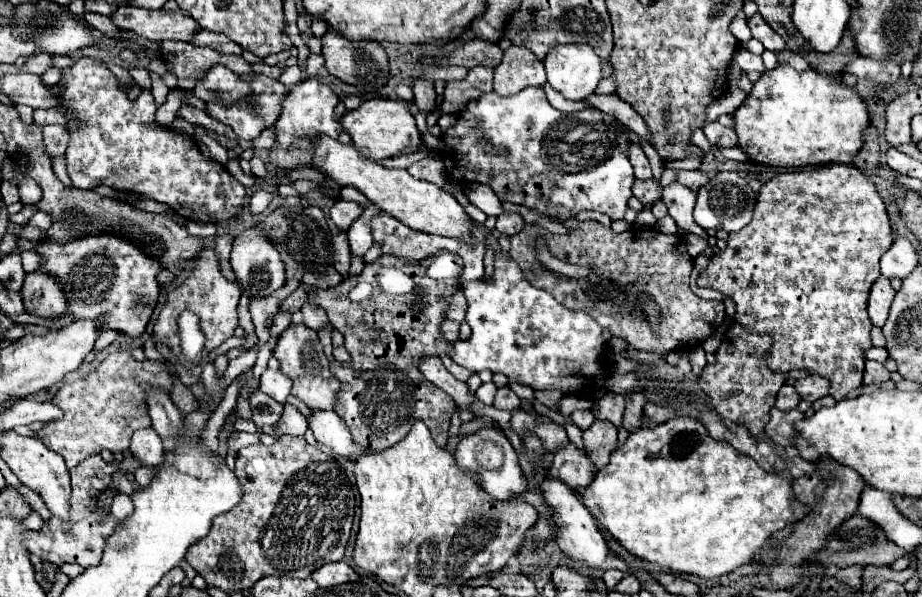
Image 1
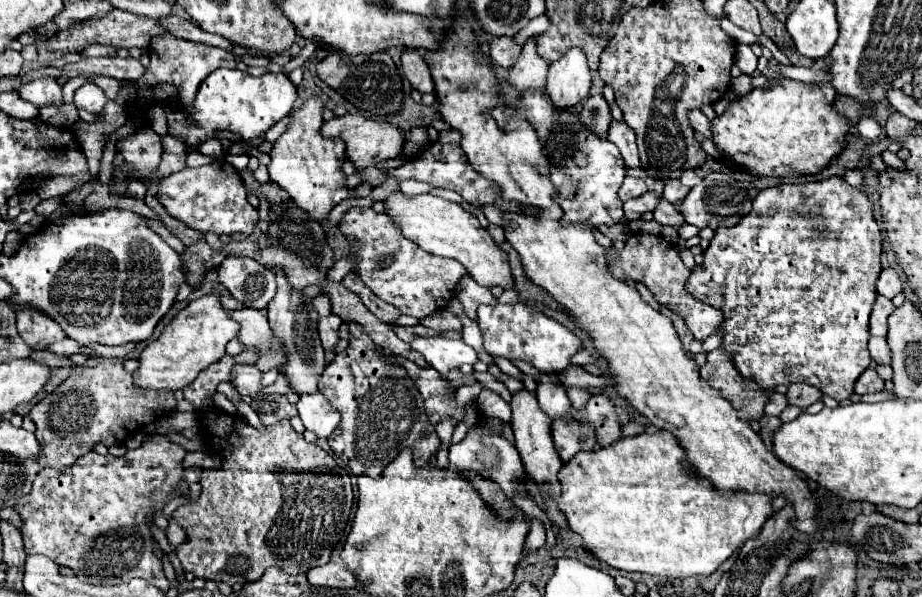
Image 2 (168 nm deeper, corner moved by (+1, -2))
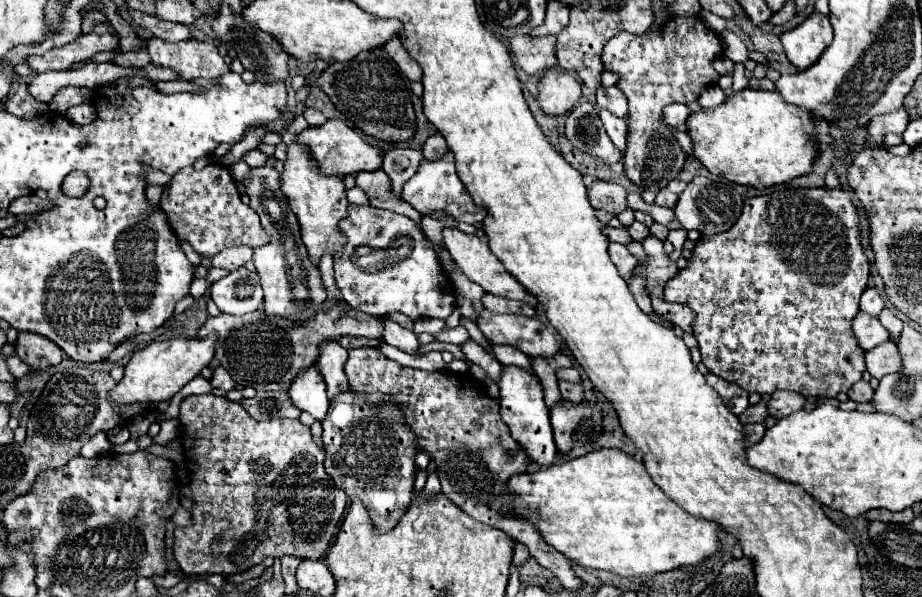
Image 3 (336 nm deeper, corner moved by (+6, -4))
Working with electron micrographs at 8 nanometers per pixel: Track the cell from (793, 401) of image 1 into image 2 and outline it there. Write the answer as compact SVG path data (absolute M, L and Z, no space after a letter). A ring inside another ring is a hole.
M771 393L769 395L769 401L765 405L765 415L781 415L781 411L789 405L787 401L787 395L781 395L781 393Z

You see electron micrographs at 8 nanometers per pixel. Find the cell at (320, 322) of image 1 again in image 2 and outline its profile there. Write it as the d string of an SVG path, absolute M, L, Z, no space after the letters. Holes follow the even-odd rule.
M327 315L327 317L319 317L319 323L317 323L317 331L319 331L319 337L321 337L321 343L325 349L335 349L335 343L337 343L337 329L341 325L341 319L337 315Z

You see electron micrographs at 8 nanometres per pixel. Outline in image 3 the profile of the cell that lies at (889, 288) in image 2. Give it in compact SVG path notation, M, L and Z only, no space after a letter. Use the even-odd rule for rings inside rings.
M874 287L866 289L862 293L862 297L860 297L860 311L862 313L868 313L872 317L878 317L882 309L884 309L884 299L880 297L878 289L874 289Z

